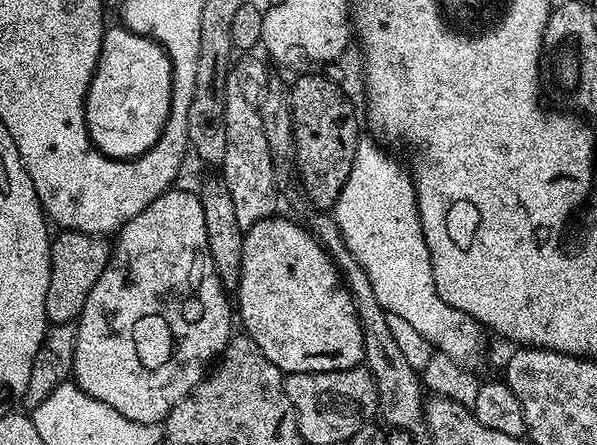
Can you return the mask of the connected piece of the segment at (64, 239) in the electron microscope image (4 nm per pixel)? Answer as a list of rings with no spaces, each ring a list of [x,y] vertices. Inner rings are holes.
[[[73,229],[57,232],[51,238],[50,247],[50,288],[46,290],[46,315],[54,325],[66,325],[75,322],[86,307],[94,283],[106,271],[110,256],[110,245],[103,236],[95,233],[79,233]]]

